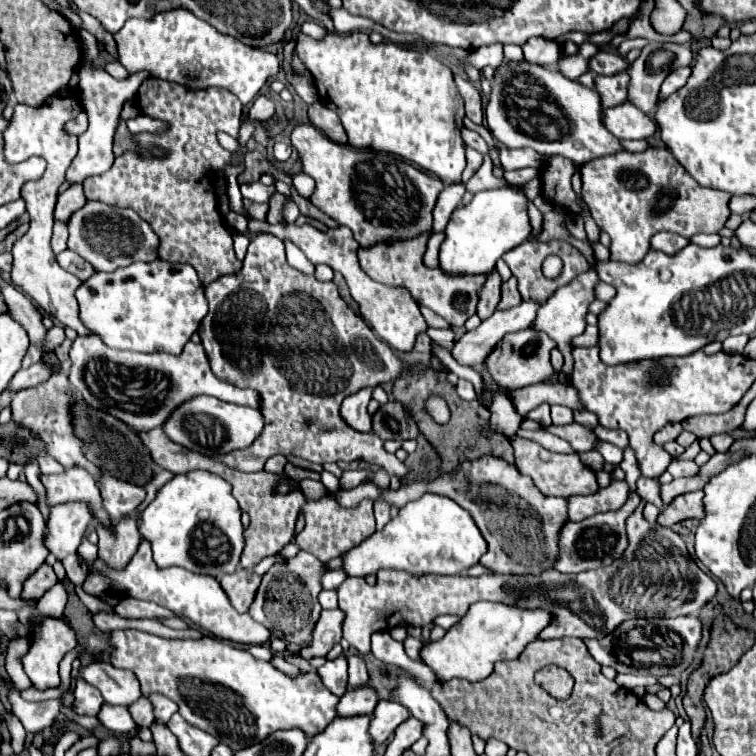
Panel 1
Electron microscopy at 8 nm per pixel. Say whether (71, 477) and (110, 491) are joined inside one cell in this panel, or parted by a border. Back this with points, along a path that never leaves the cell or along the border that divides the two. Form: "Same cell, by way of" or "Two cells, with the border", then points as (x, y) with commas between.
Two cells, with the border (97, 481), (100, 496), (102, 497), (103, 507), (106, 509), (106, 512), (108, 512), (110, 520), (113, 520), (113, 523)

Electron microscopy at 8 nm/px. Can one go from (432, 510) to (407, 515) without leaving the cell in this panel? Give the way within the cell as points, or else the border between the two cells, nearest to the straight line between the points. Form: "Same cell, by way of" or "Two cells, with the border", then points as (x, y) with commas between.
Same cell, by way of (419, 512)

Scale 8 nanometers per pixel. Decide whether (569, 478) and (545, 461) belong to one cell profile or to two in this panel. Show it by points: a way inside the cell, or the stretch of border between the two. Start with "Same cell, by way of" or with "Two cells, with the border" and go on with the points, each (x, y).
Same cell, by way of (560, 467)

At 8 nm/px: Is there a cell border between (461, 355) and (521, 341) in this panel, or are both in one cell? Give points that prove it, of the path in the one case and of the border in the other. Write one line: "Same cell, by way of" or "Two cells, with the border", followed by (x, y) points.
Two cells, with the border (484, 362), (488, 354), (494, 350), (495, 345), (504, 336), (529, 329)

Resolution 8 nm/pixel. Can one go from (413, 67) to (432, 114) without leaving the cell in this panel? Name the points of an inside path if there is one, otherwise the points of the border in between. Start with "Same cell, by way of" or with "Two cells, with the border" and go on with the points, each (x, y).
Same cell, by way of (420, 91)

